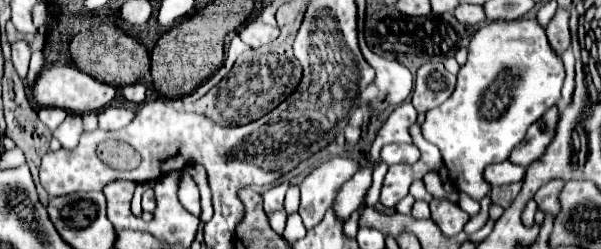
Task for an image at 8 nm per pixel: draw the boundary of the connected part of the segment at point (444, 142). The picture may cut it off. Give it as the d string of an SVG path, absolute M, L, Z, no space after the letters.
M519 18L513 22L485 22L471 38L469 56L457 74L455 92L439 108L429 110L421 126L425 140L441 150L451 182L465 194L473 196L473 200L481 200L491 190L491 186L483 180L483 168L487 164L503 162L509 158L509 152L521 142L527 128L537 122L551 106L557 104L557 100L561 98L563 80L563 62L551 48L545 28L537 20Z

